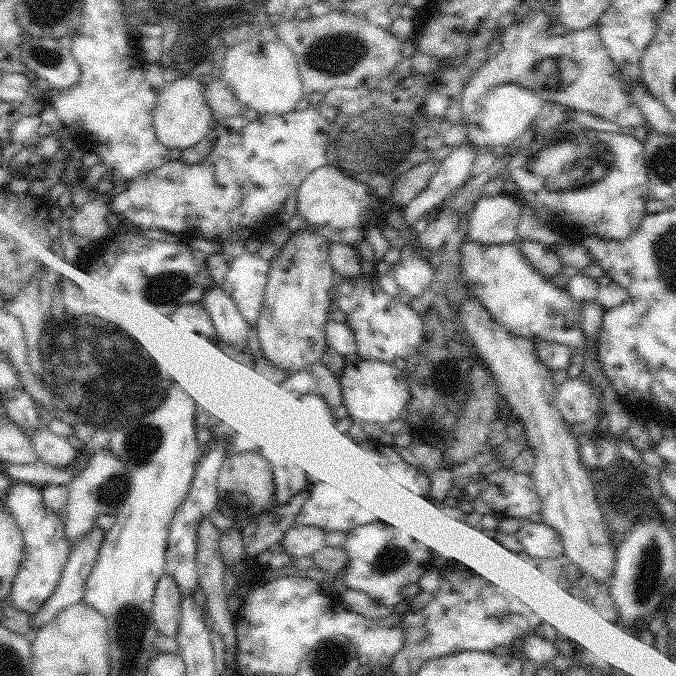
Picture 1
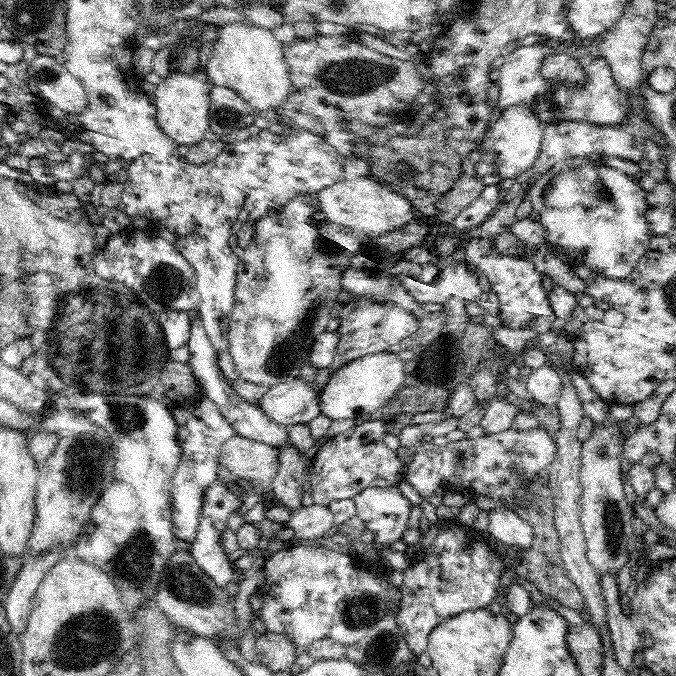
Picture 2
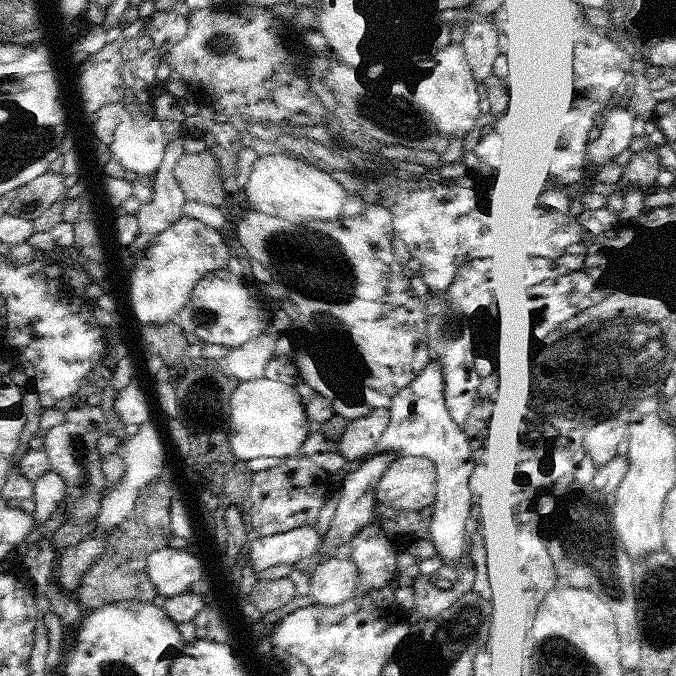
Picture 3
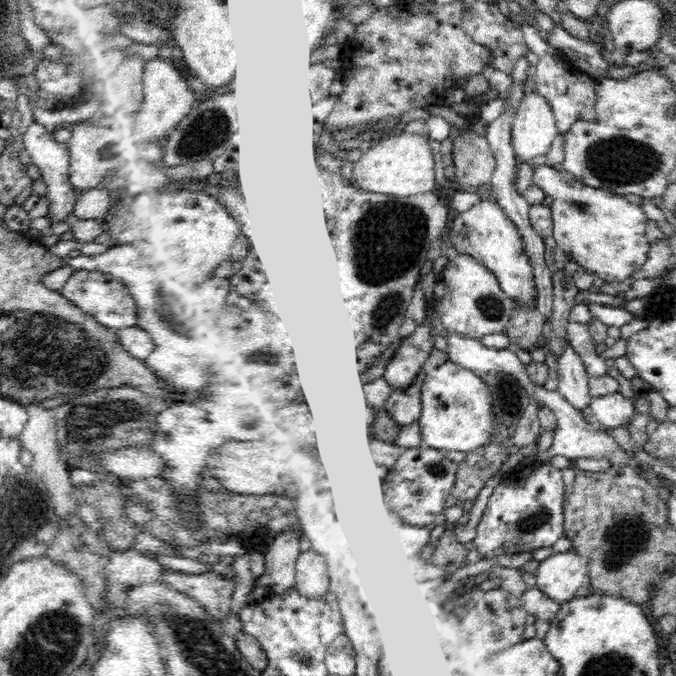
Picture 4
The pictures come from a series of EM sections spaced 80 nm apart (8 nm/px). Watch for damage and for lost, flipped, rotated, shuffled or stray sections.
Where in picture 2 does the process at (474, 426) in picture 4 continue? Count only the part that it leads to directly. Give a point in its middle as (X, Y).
(364, 386)

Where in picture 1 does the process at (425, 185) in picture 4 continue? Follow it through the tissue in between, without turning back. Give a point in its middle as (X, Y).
(327, 196)

